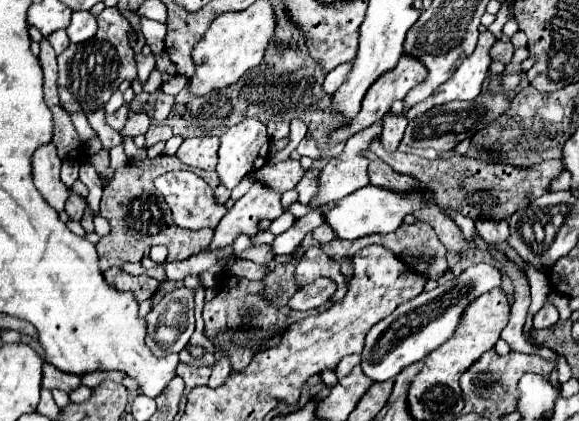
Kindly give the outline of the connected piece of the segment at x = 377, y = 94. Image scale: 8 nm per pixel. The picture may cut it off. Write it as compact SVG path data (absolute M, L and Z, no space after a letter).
M403 54L395 70L383 74L383 78L379 78L379 82L375 82L371 90L367 90L359 118L355 118L355 122L349 126L351 134L381 120L385 112L389 112L391 104L395 100L403 100L411 88L423 82L423 78L427 78L427 68L423 66L423 62L419 62L419 58L411 54Z

